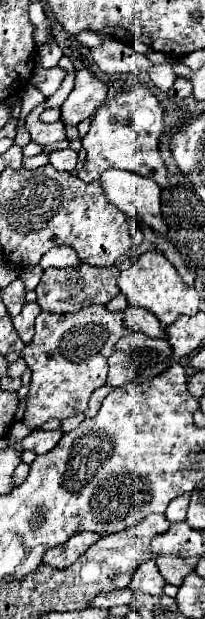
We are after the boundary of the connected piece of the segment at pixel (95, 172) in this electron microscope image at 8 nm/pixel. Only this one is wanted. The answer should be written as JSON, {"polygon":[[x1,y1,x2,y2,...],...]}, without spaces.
{"polygon":[[142,84,132,86,132,90,128,90,128,92,116,94,112,100,106,100,98,108,98,112,94,114,90,132,82,138,82,146,88,152,88,156,86,156,86,166,78,172,78,178,84,182,96,182,96,180,100,180,102,172,116,168,116,170,130,170,130,172,136,172,140,176,150,176,158,186,166,188,168,186,168,172,166,172,164,160,162,160,160,150,158,150,160,136,164,132,164,110,166,108,162,106,162,102]]}

